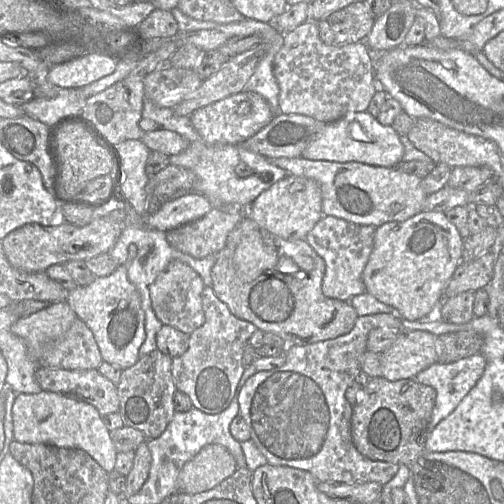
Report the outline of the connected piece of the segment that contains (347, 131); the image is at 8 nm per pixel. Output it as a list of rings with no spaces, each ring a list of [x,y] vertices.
[[[367,112],[349,113],[335,122],[326,123],[301,157],[314,161],[358,162],[370,166],[395,167],[404,155],[404,147],[399,137],[391,126],[381,125]]]

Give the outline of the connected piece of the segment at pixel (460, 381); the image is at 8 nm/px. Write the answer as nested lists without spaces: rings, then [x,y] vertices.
[[[478,353],[452,363],[435,363],[414,377],[417,382],[430,386],[436,391],[436,402],[428,434],[458,406],[474,387],[482,376],[485,365],[484,356]]]

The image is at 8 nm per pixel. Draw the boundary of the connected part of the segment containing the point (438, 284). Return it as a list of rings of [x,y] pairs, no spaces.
[[[421,211],[404,222],[389,222],[376,227],[373,249],[362,273],[366,293],[392,307],[402,319],[424,320],[436,314],[444,290],[462,260],[464,239],[442,212]]]

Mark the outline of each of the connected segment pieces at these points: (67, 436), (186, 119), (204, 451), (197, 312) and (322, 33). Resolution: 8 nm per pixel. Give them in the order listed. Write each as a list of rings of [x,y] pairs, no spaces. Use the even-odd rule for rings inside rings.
[[[42,390],[17,395],[13,409],[14,439],[22,443],[44,443],[87,452],[106,472],[115,470],[117,450],[103,417],[91,404],[60,393]]]
[[[144,98],[142,117],[153,120],[161,129],[178,133],[188,141],[188,147],[183,152],[169,156],[170,164],[188,169],[196,175],[195,187],[185,191],[204,195],[212,204],[212,208],[224,210],[229,210],[227,206],[249,208],[263,191],[287,176],[284,169],[271,164],[263,155],[237,145],[205,143],[193,127],[190,116],[179,116],[175,114],[173,108],[159,107]],[[240,161],[251,168],[250,176],[245,178],[237,176],[235,168]]]
[[[220,444],[203,447],[181,469],[178,493],[198,494],[211,490],[237,470],[235,459]]]
[[[178,260],[171,261],[150,286],[152,307],[157,318],[163,325],[190,335],[205,322],[202,307],[204,288],[203,280],[190,266]]]
[[[355,2],[318,21],[319,36],[331,47],[364,42],[375,19],[365,2]]]

